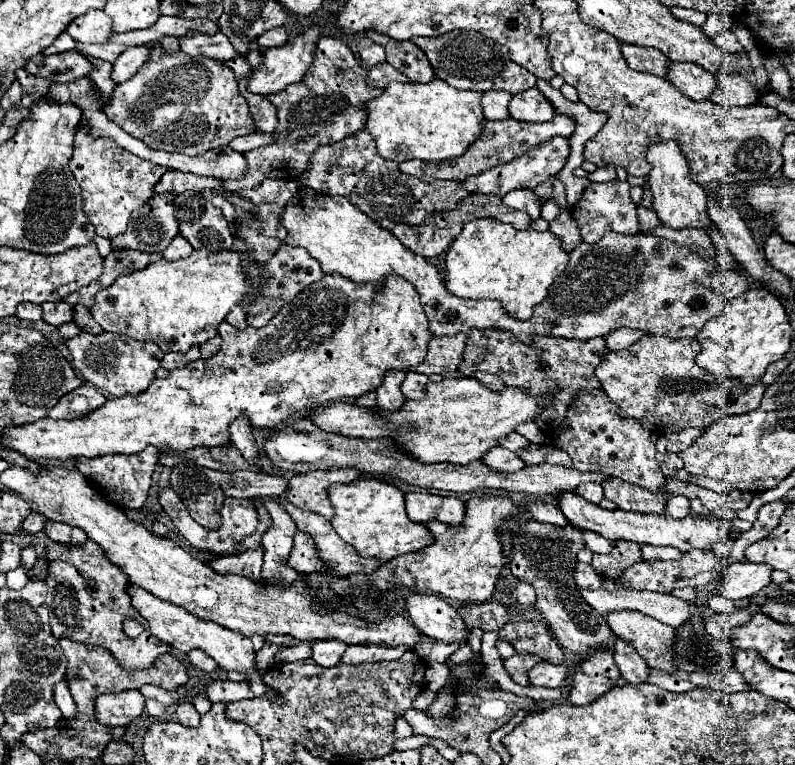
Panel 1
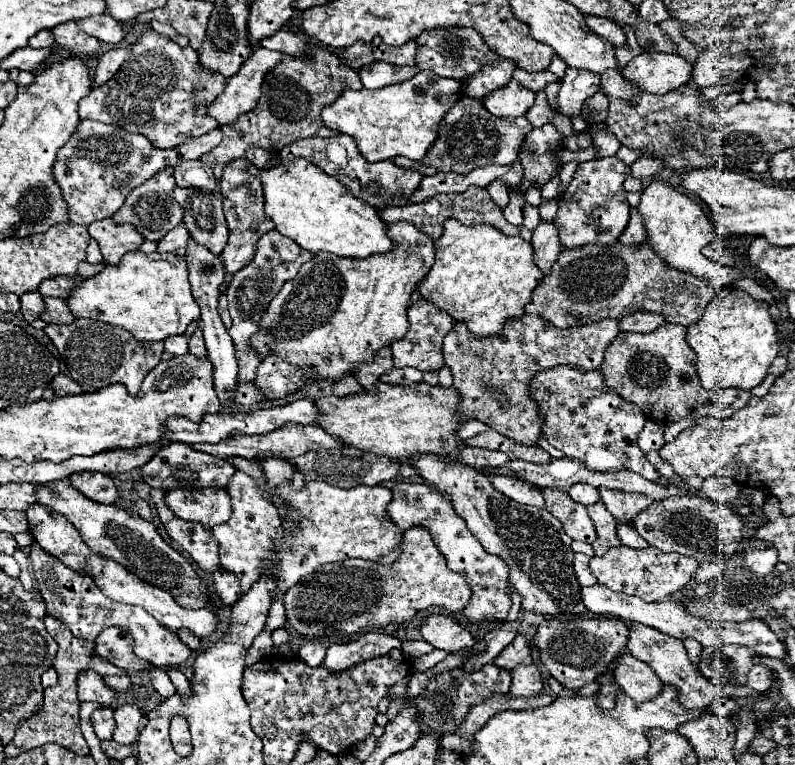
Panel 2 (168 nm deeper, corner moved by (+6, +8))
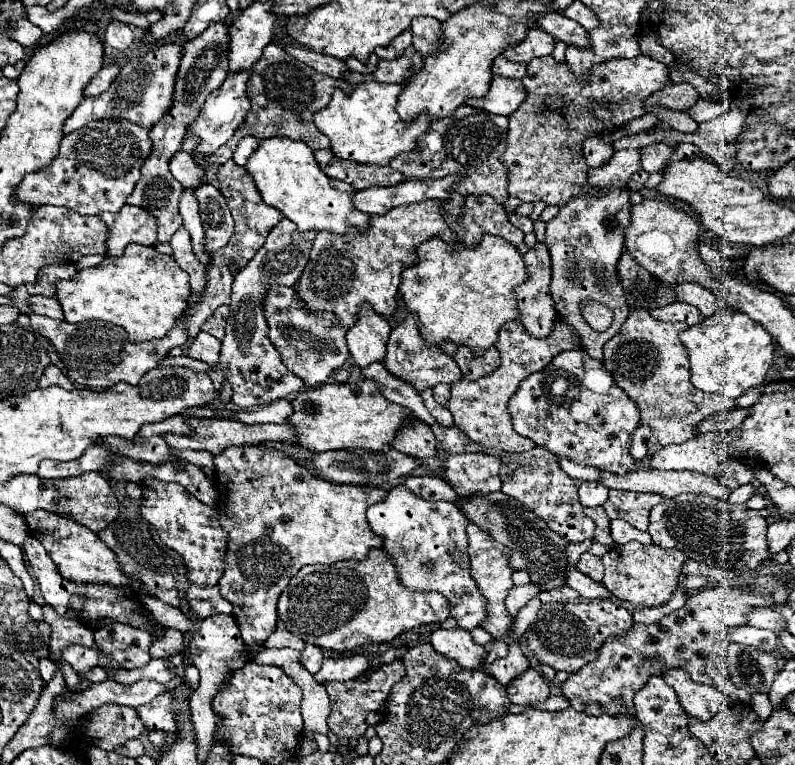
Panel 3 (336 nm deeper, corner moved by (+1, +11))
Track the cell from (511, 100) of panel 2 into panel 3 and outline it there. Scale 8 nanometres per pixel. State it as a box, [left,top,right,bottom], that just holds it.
[469,78,527,116]

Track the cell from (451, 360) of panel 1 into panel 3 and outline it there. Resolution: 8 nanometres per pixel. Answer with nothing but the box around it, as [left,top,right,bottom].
[383,312,461,392]

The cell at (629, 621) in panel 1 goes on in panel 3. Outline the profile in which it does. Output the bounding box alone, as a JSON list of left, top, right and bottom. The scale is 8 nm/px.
[663,668,729,720]

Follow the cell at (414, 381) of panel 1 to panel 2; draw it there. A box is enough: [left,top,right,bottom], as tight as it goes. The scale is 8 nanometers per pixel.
[380,367,406,385]

